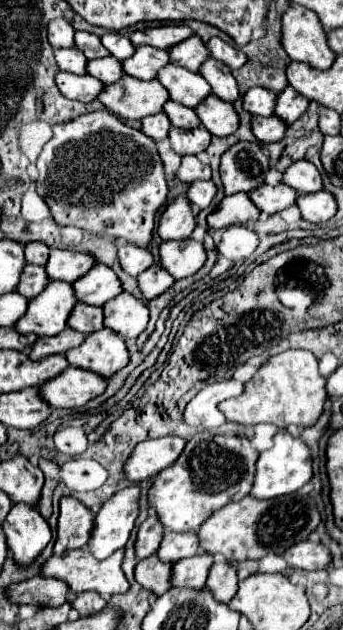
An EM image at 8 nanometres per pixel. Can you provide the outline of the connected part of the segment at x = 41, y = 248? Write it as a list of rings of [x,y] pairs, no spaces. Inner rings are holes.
[[[34,241],[34,243],[26,243],[24,245],[24,257],[26,257],[26,263],[32,263],[32,265],[44,265],[48,261],[48,255],[50,255],[50,249],[40,243],[40,241]]]

